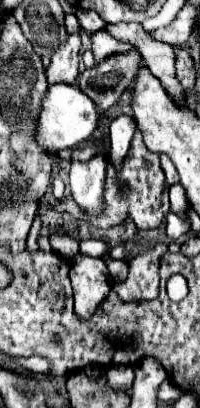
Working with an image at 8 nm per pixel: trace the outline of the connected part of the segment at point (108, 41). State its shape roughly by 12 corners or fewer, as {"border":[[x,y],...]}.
{"border":[[98,32],[94,60],[100,64],[112,54],[134,50],[130,42],[120,42],[108,32]]}

